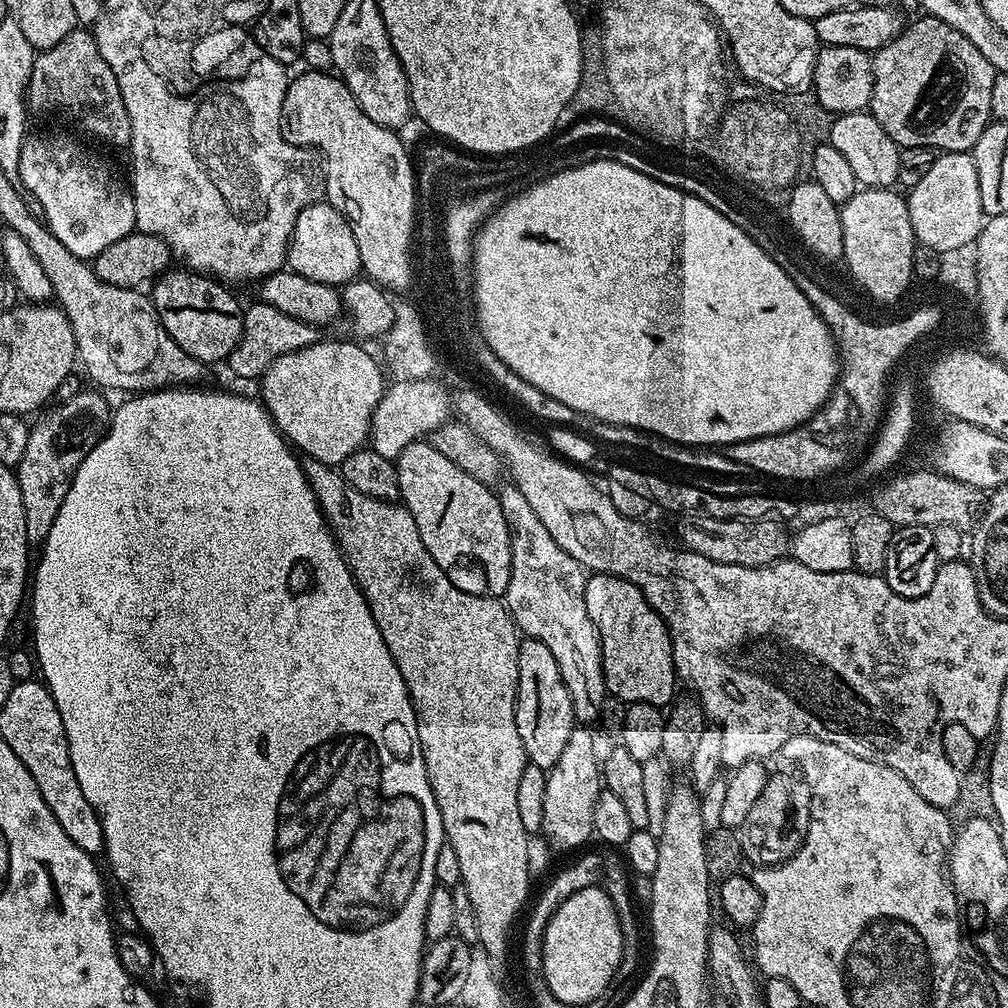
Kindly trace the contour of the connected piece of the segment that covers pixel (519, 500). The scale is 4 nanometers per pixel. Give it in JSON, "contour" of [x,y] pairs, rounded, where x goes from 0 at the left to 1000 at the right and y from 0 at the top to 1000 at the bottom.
{"contour":[[[507,478],[501,480],[500,485],[495,485],[494,491],[496,493],[496,501],[498,502],[498,510],[502,510],[504,524],[508,527],[508,561],[506,562],[506,577],[504,578],[504,586],[502,588],[502,602],[513,624],[521,632],[538,637],[538,641],[544,642],[546,649],[550,649],[550,657],[554,657],[554,665],[558,665],[558,677],[562,677],[562,685],[565,685],[565,696],[569,700],[569,708],[572,715],[579,720],[590,719],[590,714],[594,715],[597,710],[596,706],[601,691],[601,684],[599,681],[599,658],[597,657],[595,630],[585,613],[585,605],[581,605],[581,564],[569,554],[565,554],[565,550],[562,550],[562,546],[558,546],[558,542],[554,542],[554,538],[550,538],[550,534],[546,534],[545,527],[542,526],[542,522],[538,522],[538,517],[535,516],[534,510],[530,510],[530,505],[527,504],[526,498],[522,498],[518,486],[514,486],[511,480]]]}

